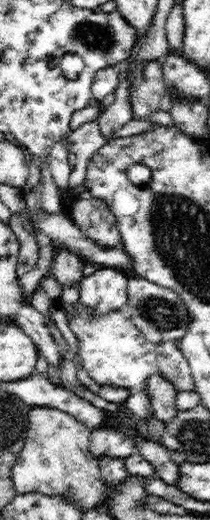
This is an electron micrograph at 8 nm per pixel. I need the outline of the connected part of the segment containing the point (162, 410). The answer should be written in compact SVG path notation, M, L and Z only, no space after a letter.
M153 374L147 380L148 395L153 416L168 422L180 411L177 408L176 398L178 391L170 380L165 379L161 374Z

